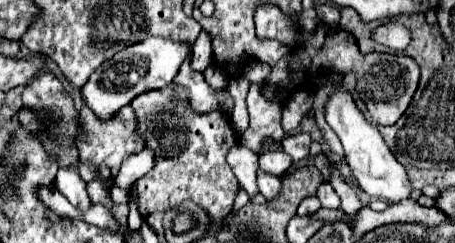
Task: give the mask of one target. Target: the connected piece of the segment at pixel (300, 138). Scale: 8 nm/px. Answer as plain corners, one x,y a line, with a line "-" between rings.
296,133
296,135
286,135
282,139
282,149
288,153
294,161
302,161
310,153
310,135
308,133

